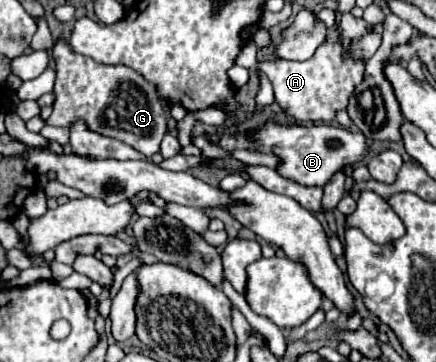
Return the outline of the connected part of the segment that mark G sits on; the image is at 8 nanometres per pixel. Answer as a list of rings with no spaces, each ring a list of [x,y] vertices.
[[[62,40],[54,46],[52,56],[56,60],[56,84],[54,84],[54,112],[46,120],[48,126],[70,128],[76,122],[84,122],[92,132],[122,140],[134,150],[152,158],[160,152],[160,142],[166,134],[168,108],[160,104],[156,88],[146,82],[138,72],[126,66],[102,66],[88,56],[70,50]]]

